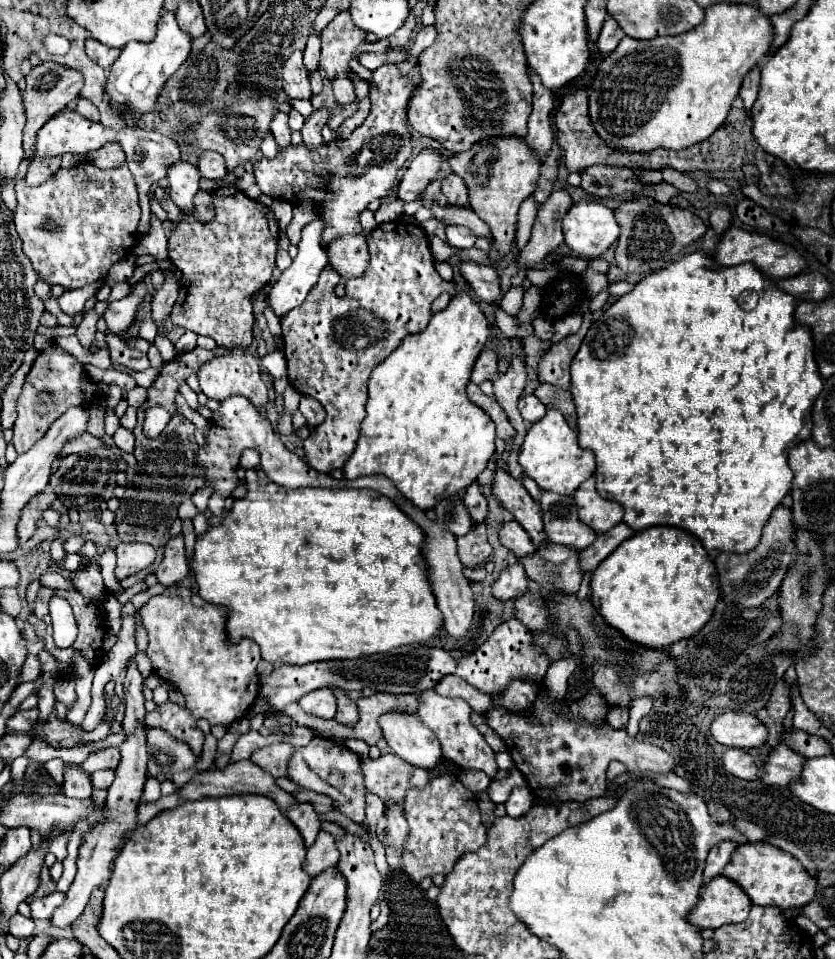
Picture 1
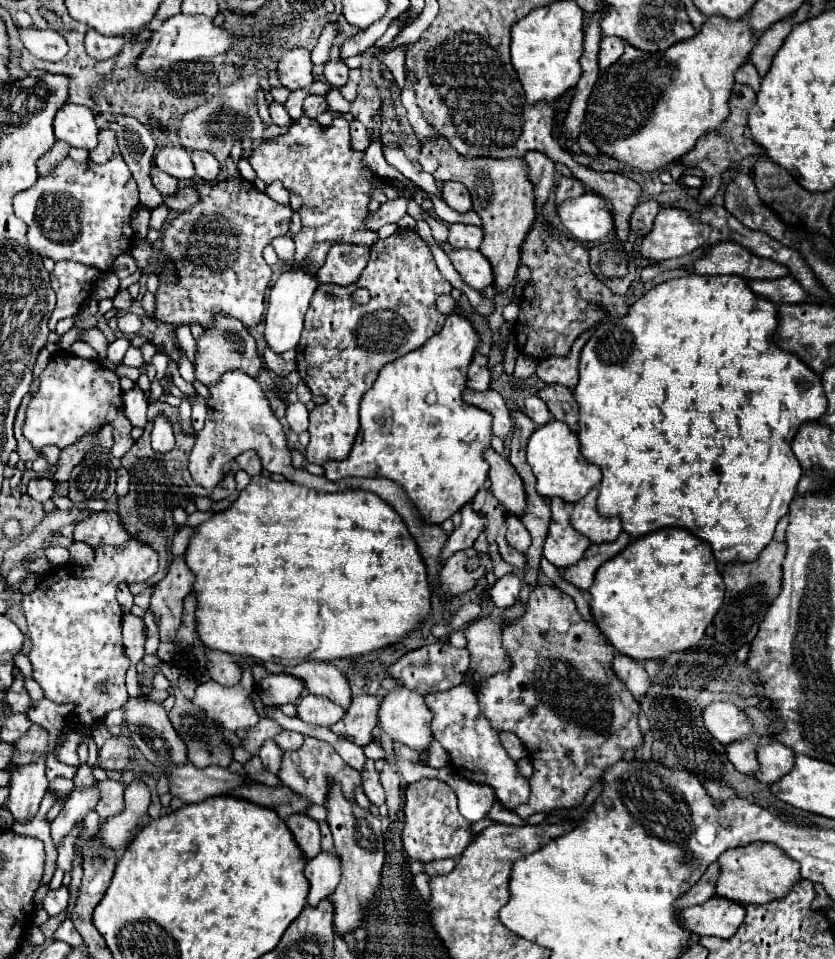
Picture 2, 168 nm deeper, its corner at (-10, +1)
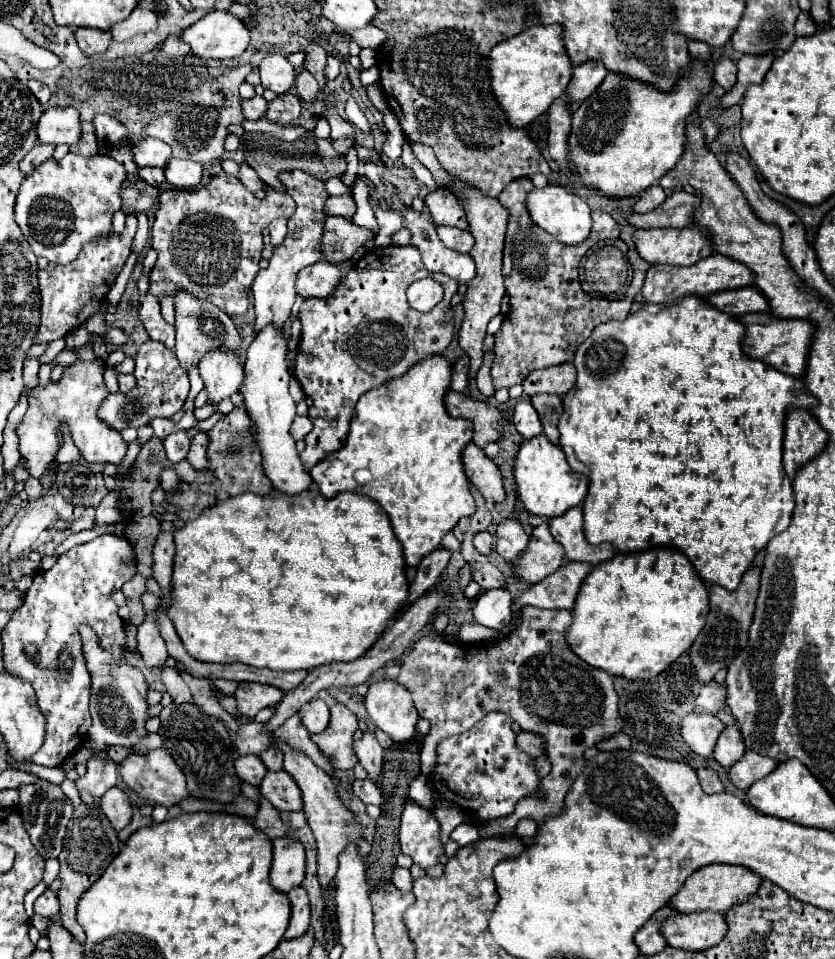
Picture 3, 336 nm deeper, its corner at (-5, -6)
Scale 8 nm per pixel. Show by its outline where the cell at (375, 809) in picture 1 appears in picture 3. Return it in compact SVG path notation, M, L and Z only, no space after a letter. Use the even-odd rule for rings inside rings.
M365 778L365 780L355 780L353 782L353 792L365 802L365 804L375 804L375 806L381 806L383 802L383 796L377 788L377 784L371 780L371 778Z

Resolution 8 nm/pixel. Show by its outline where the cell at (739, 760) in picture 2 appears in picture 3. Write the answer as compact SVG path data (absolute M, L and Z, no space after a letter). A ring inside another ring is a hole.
M735 724L725 726L725 730L717 738L717 744L715 744L715 750L713 750L713 758L723 768L731 768L737 760L741 760L743 754L745 754L745 744L743 744L741 732L737 730Z

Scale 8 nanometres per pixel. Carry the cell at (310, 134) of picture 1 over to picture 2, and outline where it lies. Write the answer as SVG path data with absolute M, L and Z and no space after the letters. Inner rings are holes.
M308 95L302 103L302 109L304 109L304 115L310 117L310 119L316 119L320 117L322 113L328 111L328 103L324 97L316 97L316 95Z

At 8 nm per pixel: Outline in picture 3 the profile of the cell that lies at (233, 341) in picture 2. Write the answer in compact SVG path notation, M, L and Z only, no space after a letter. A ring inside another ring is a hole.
M189 292L175 294L175 356L179 358L181 366L191 368L197 366L197 362L203 358L205 352L209 350L231 350L237 352L241 346L239 332L233 324L233 320L223 312L217 310L211 302L201 302L199 298L193 298Z

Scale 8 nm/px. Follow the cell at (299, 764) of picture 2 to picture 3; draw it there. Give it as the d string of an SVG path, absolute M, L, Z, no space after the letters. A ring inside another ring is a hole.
M285 770L267 774L259 784L259 792L279 812L301 810L301 790Z

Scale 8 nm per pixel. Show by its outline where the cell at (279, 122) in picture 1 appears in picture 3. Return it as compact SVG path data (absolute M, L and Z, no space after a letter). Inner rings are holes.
M253 96L253 98L249 98L249 100L243 100L241 106L243 106L241 110L245 112L245 118L247 118L247 120L257 120L257 118L265 116L265 106L267 106L267 102L265 102L263 96Z

